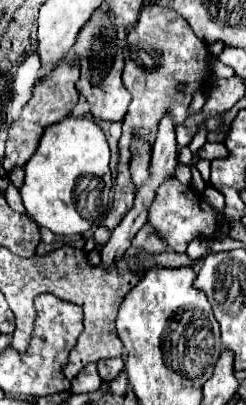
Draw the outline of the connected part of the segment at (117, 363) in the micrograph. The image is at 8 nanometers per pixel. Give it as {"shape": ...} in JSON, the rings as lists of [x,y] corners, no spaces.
{"shape":[[[109,358],[109,360],[99,360],[97,362],[99,368],[99,376],[105,382],[111,382],[113,378],[119,376],[119,372],[123,370],[123,360],[121,358]]]}

